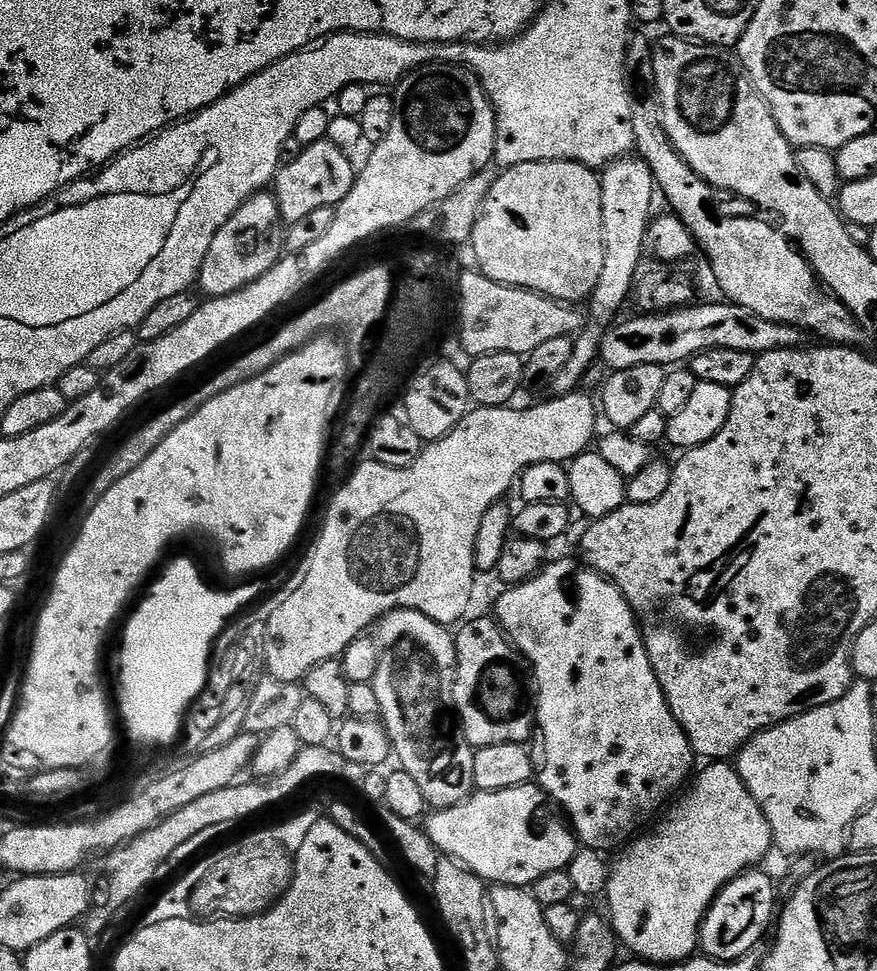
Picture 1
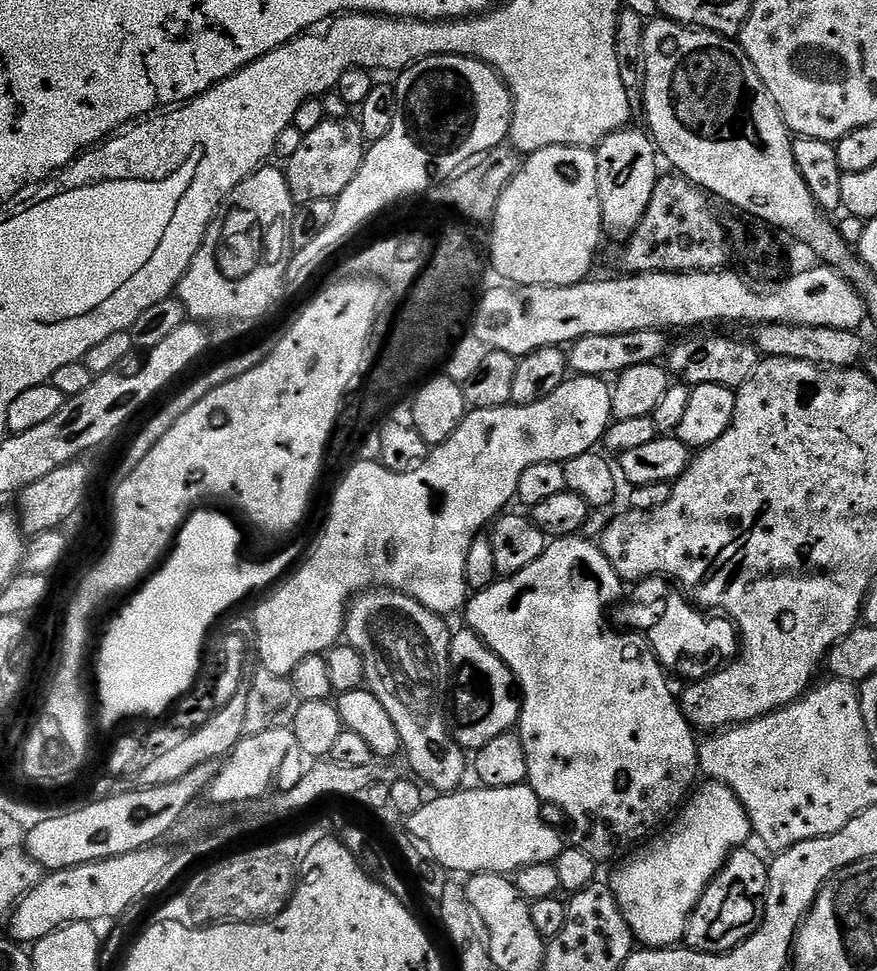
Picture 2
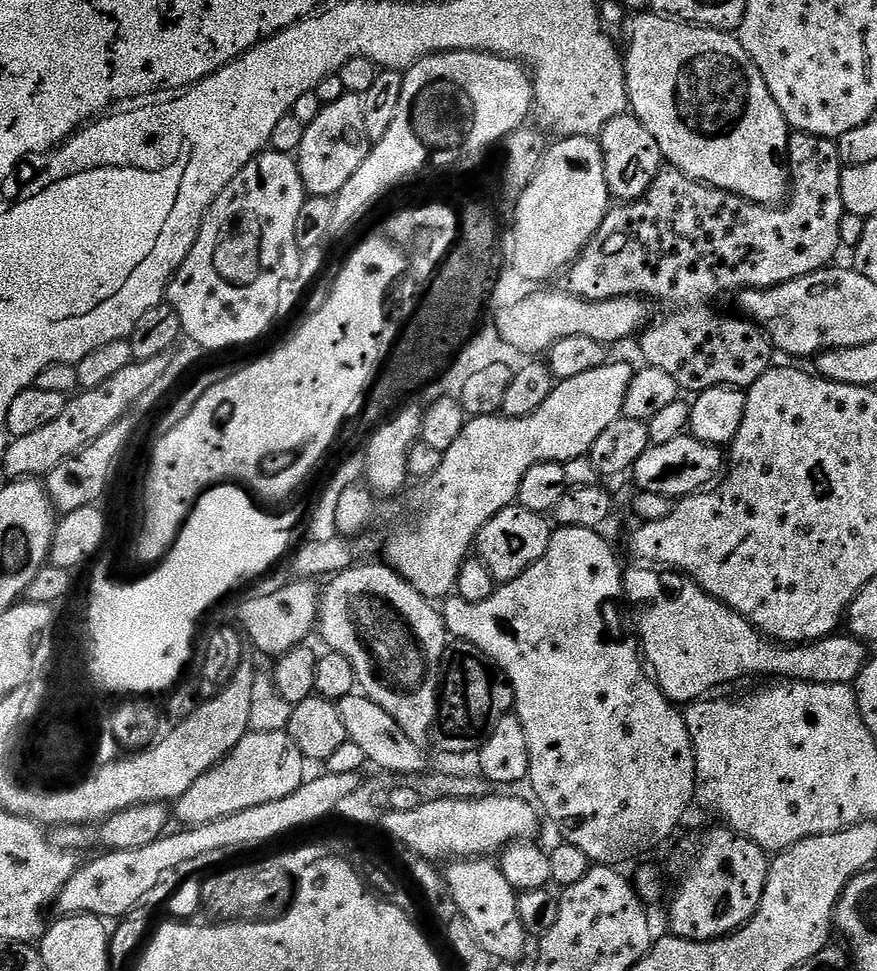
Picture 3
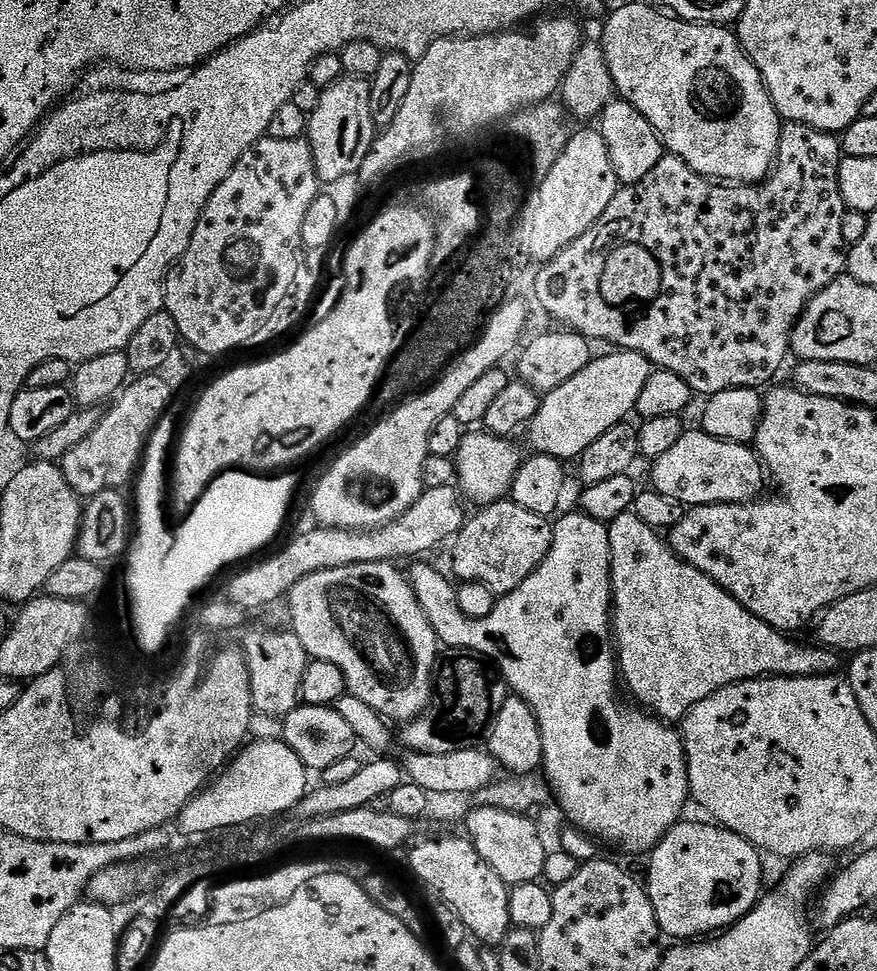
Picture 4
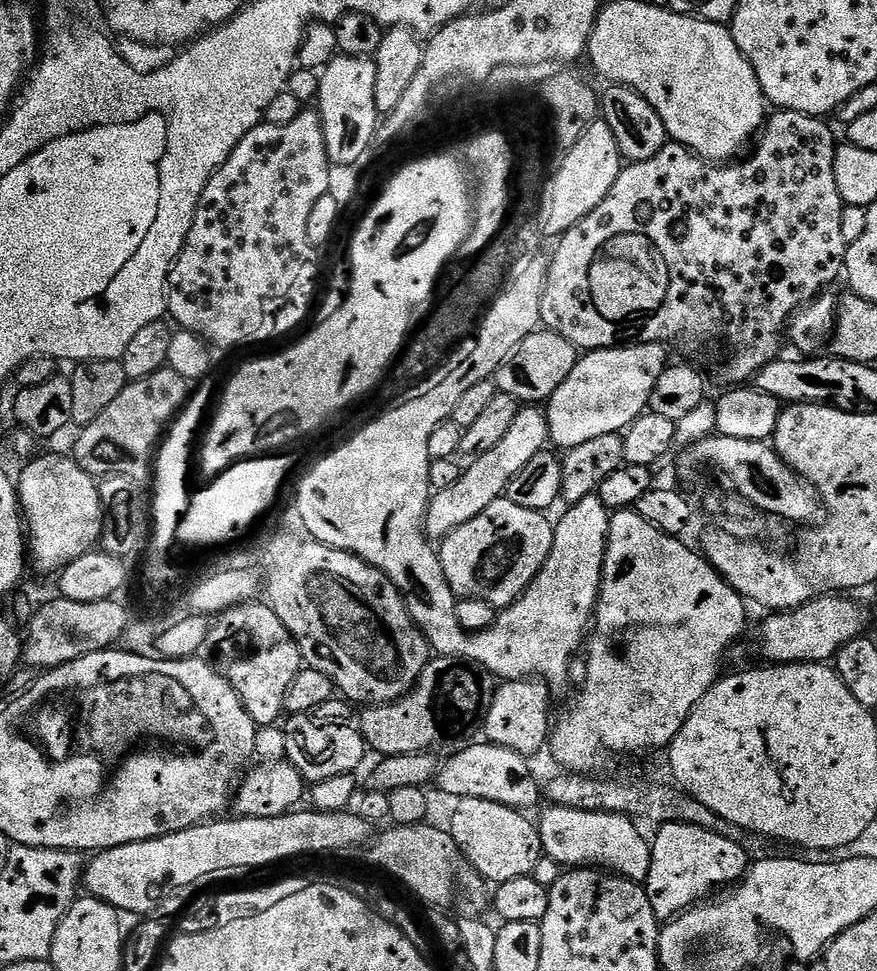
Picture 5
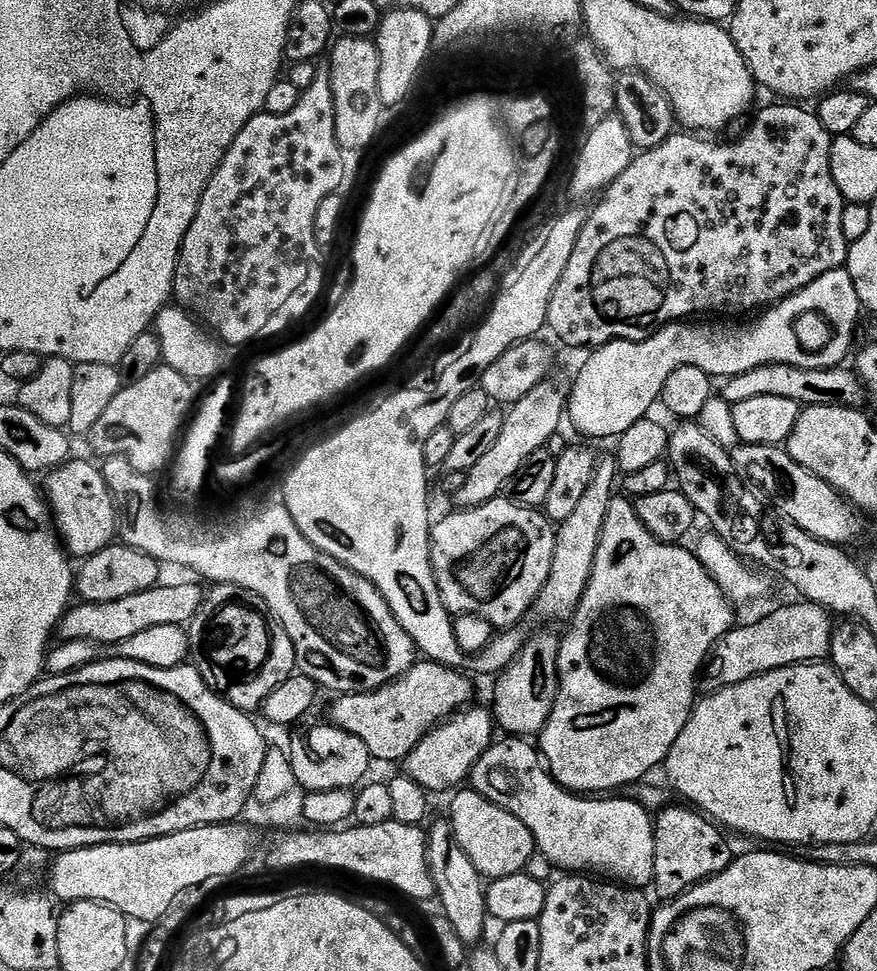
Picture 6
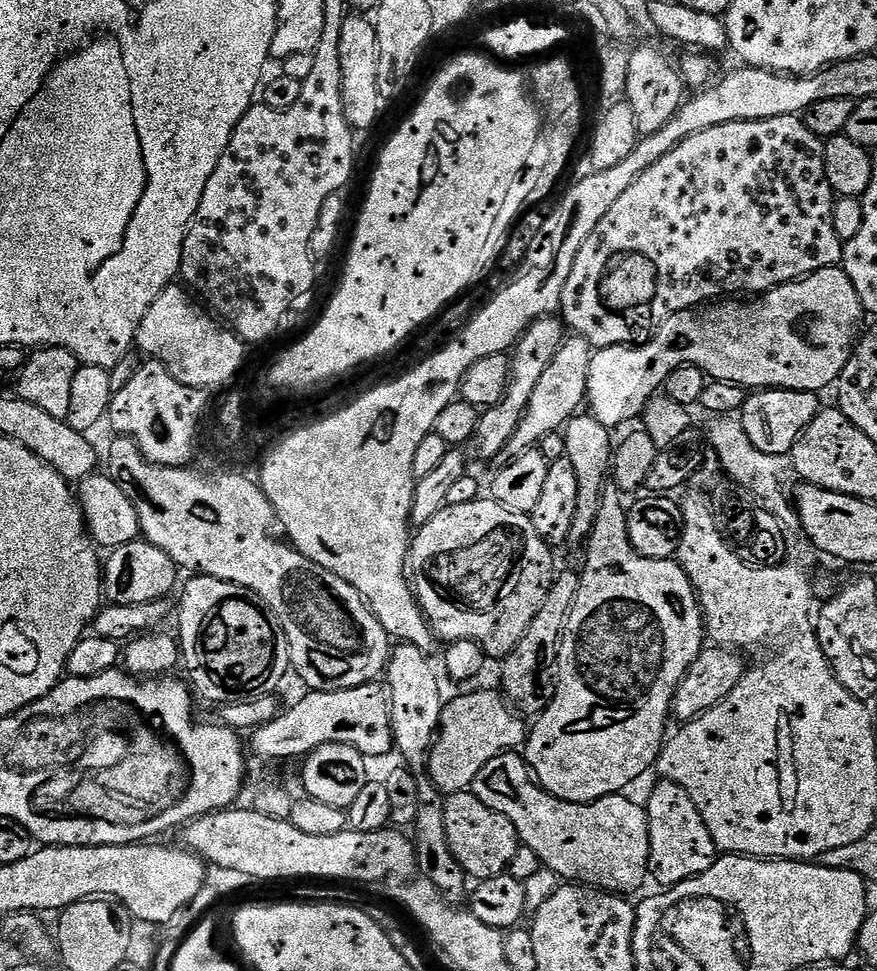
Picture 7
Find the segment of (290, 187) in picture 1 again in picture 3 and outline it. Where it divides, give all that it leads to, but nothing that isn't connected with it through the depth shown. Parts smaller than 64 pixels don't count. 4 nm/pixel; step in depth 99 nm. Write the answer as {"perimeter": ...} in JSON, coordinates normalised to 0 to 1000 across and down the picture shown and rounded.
{"perimeter":[[[388,97],[384,103],[379,103],[375,107],[373,104],[366,110],[363,122],[358,122],[358,126],[349,129],[344,150],[340,158],[340,168],[344,179],[344,187],[347,188],[347,197],[351,202],[377,202],[381,204],[388,199],[390,192],[395,192],[395,187],[399,187],[404,175],[408,175],[408,171],[413,171],[413,167],[420,161],[422,151],[422,145],[417,138],[417,122],[413,117],[414,112],[414,99]]]}

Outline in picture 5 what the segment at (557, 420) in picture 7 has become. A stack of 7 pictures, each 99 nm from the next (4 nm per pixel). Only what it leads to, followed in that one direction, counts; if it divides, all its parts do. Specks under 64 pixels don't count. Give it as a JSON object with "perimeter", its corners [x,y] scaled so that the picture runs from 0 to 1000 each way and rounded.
{"perimeter":[[[611,418],[594,419],[580,445],[567,459],[563,459],[563,462],[542,471],[535,477],[537,478],[535,482],[526,487],[523,495],[512,504],[491,510],[487,529],[483,531],[485,551],[493,556],[506,555],[522,542],[530,541],[545,529],[550,529],[560,517],[574,512],[582,495],[601,476],[604,476],[605,472],[624,460],[626,451],[624,427]]]}

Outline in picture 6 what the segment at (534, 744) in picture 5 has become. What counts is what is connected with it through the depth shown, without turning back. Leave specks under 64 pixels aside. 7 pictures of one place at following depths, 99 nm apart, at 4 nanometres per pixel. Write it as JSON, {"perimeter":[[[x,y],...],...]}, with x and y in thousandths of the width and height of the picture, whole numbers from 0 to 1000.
{"perimeter":[[[629,651],[603,654],[597,667],[587,680],[564,697],[566,710],[561,713],[559,732],[567,751],[580,759],[611,760],[623,748],[632,731],[634,713],[639,710],[636,674],[640,656]]]}

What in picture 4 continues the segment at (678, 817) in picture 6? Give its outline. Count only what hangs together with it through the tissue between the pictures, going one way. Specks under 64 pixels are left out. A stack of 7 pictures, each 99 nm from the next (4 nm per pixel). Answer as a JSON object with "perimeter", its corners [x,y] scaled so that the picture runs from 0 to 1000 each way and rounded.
{"perimeter":[[[777,847],[770,849],[764,856],[749,867],[747,873],[743,874],[739,886],[739,906],[737,905],[737,913],[739,917],[739,924],[741,929],[746,933],[746,945],[750,950],[754,961],[758,965],[767,964],[767,969],[771,970],[784,970],[790,966],[803,966],[808,962],[820,962],[831,956],[835,953],[840,952],[849,941],[857,936],[859,933],[867,928],[869,922],[869,916],[871,910],[871,890],[868,878],[861,873],[854,865],[846,863],[842,859],[837,859],[830,853],[822,853],[820,849],[815,847],[806,847],[807,849],[783,849],[783,847]]]}

